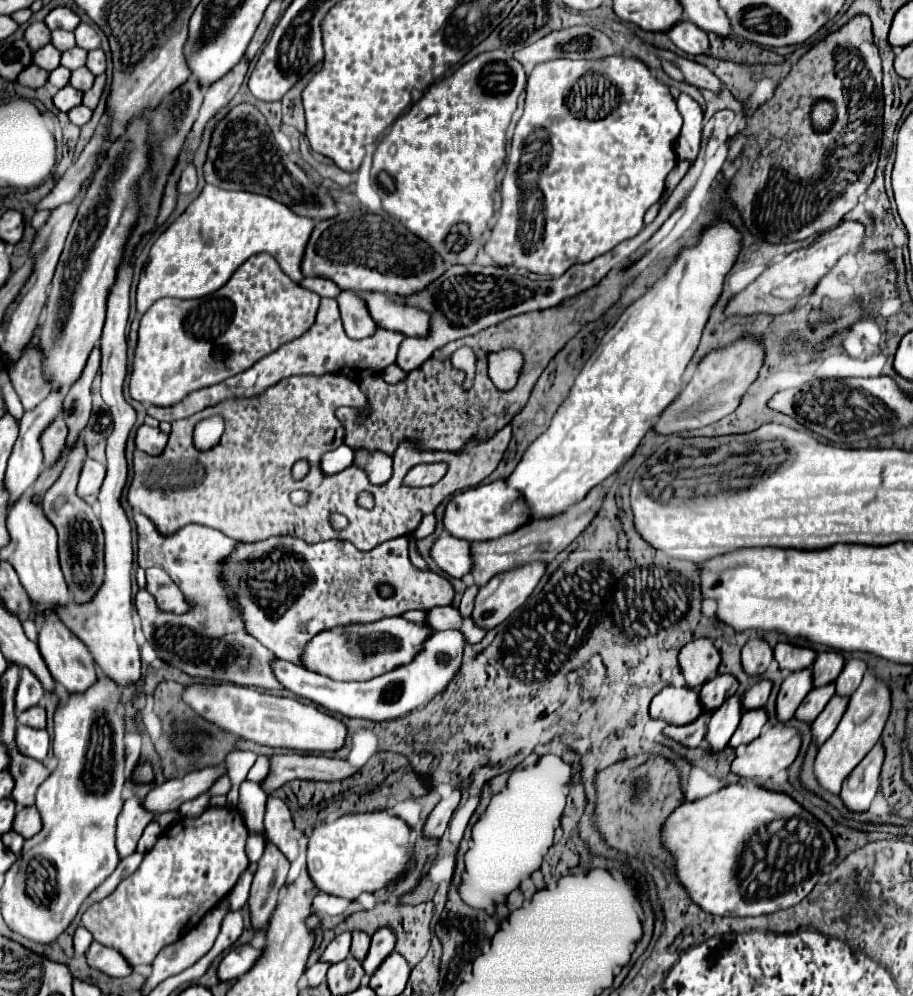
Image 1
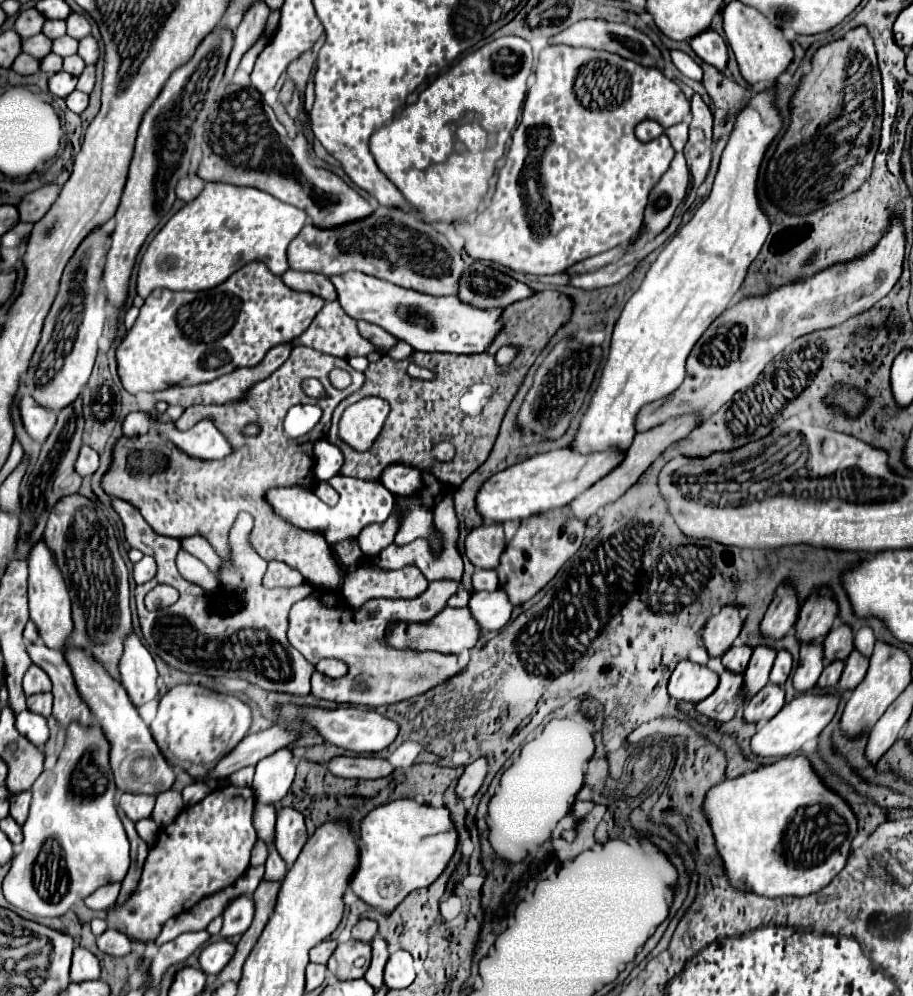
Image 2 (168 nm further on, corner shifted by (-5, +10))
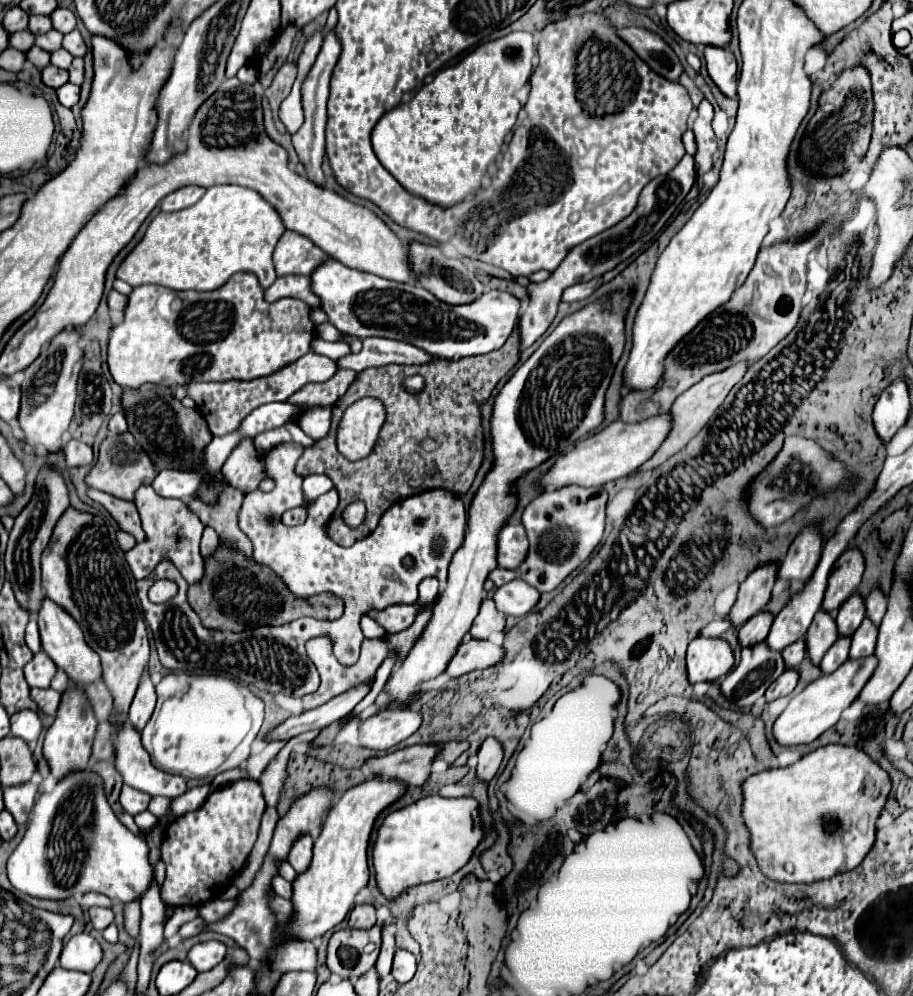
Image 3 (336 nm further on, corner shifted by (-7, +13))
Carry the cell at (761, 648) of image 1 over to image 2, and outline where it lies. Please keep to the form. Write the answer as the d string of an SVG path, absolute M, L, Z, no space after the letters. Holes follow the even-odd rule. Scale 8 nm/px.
M780 587L760 623L760 635L770 641L778 641L792 629L796 617L798 617L798 599L794 591L788 587Z

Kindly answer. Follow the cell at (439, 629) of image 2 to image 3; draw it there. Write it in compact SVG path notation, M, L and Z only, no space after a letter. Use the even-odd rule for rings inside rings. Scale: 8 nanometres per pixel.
M484 598L480 614L476 616L476 620L470 628L470 636L484 640L492 632L502 632L504 628L506 628L506 616L496 610L496 604L492 602L492 598Z

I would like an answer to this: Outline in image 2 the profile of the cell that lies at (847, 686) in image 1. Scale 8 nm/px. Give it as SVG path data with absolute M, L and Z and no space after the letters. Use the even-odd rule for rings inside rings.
M862 627L858 633L856 633L856 639L854 639L854 647L864 655L864 657L870 657L872 655L872 649L874 649L874 633L872 629L868 627Z

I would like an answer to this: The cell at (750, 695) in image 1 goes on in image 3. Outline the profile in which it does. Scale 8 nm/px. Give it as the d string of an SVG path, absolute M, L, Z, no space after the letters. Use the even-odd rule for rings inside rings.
M804 638L798 640L798 642L794 642L792 646L784 648L782 656L784 656L786 668L796 668L802 662L802 658L806 656L806 642L804 642Z

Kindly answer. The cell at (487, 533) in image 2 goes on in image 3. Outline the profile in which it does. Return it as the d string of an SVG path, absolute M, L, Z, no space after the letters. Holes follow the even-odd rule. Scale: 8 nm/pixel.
M506 524L498 536L498 566L518 570L524 554L528 554L528 538L524 526Z

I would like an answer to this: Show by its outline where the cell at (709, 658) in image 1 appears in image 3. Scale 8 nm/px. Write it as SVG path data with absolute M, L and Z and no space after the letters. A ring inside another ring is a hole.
M770 562L770 566L760 566L752 570L750 576L740 584L738 600L730 610L730 622L736 628L742 626L748 618L752 618L756 612L766 608L772 586L776 582L776 572L778 572L778 564Z

